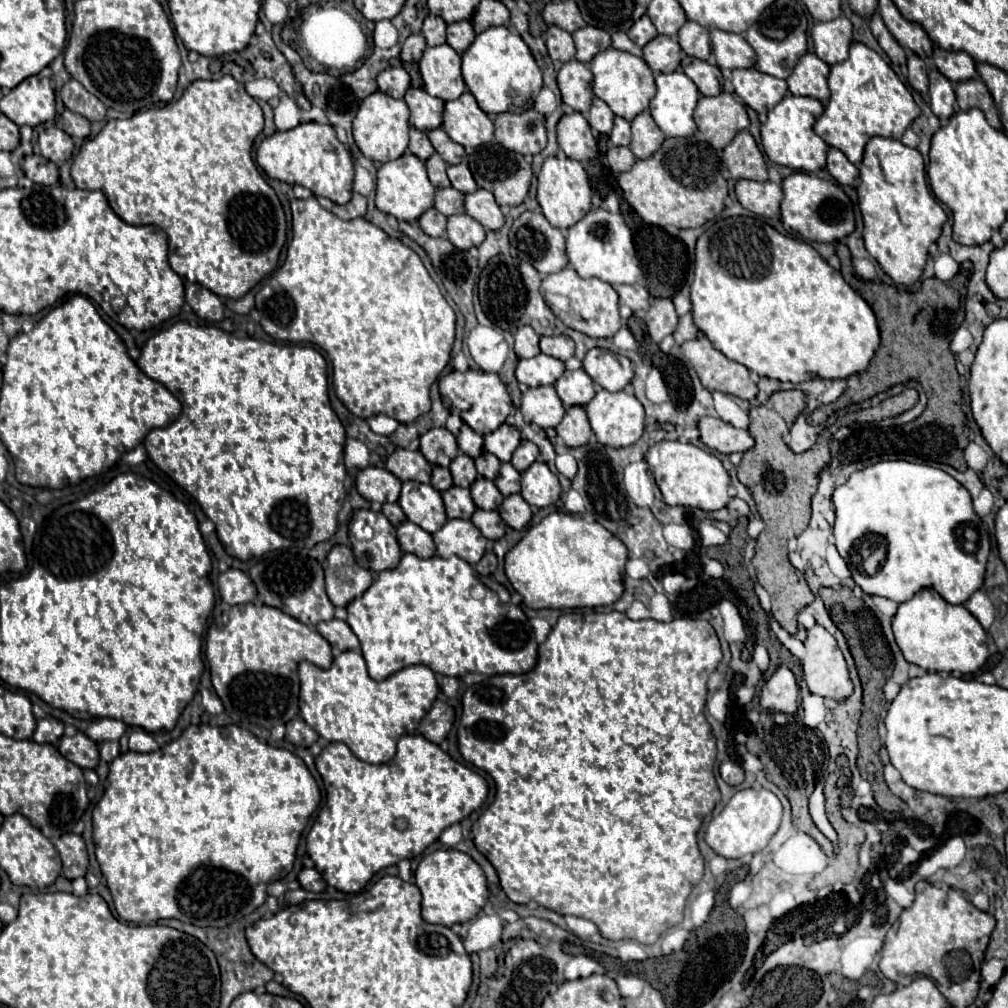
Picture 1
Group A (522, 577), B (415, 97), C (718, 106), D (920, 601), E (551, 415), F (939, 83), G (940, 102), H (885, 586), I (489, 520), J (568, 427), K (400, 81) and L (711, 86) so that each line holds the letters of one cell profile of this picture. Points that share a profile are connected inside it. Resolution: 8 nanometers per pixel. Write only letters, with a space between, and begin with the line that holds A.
A
B
C
D
E
F G
H
I
J
K
L

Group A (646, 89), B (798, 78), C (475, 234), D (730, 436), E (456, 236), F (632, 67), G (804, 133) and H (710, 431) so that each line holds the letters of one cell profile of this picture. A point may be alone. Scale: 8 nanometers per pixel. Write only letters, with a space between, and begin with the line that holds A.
A F
B
C E
D H
G

